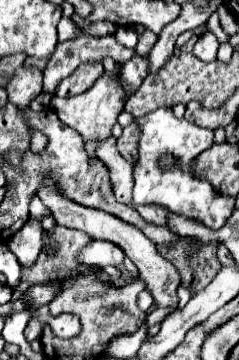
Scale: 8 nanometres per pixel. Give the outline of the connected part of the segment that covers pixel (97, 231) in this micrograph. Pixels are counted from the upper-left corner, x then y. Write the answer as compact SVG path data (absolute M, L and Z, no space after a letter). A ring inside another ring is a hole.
M45 174L43 180L41 180L41 186L37 190L37 196L41 198L41 202L51 210L53 218L57 224L63 224L67 228L77 228L77 230L83 230L87 232L93 240L109 240L113 244L117 244L119 248L123 248L125 256L131 258L135 262L135 266L139 268L139 278L145 282L145 288L151 292L153 296L153 304L155 308L171 308L175 310L177 304L179 304L179 298L177 298L177 288L181 284L181 278L179 278L179 272L175 270L175 266L165 260L155 244L137 228L137 226L131 226L131 224L125 224L123 220L119 220L117 216L109 214L109 212L103 212L103 210L95 210L95 208L89 208L89 206L83 206L83 204L75 204L73 200L69 200L67 196L63 196L63 192L59 190L59 186Z

